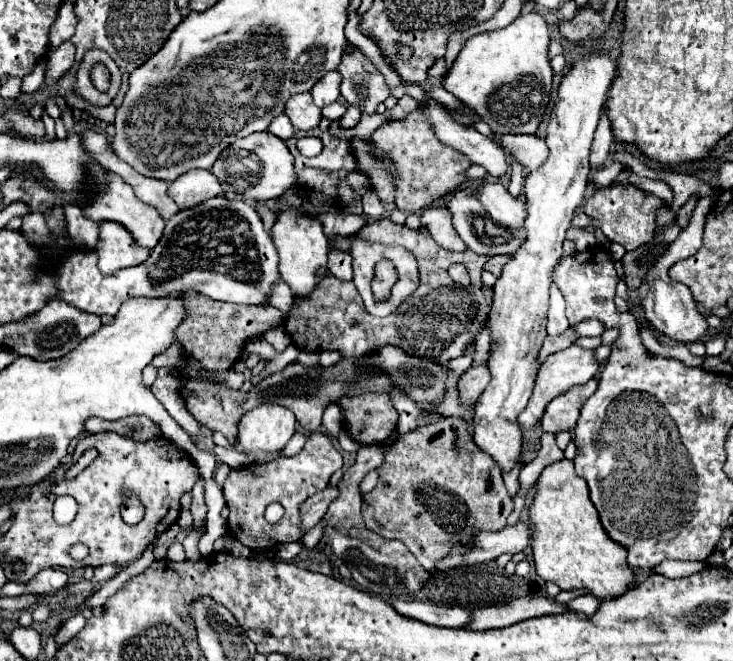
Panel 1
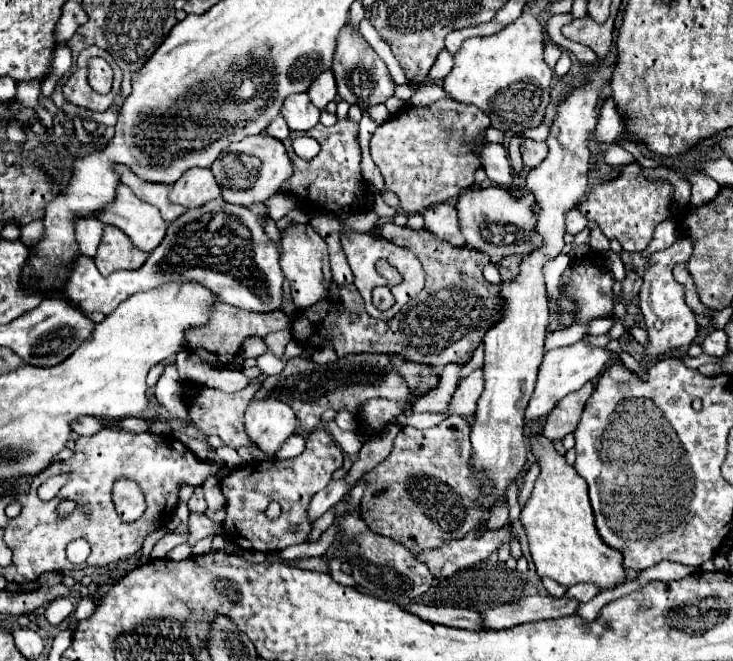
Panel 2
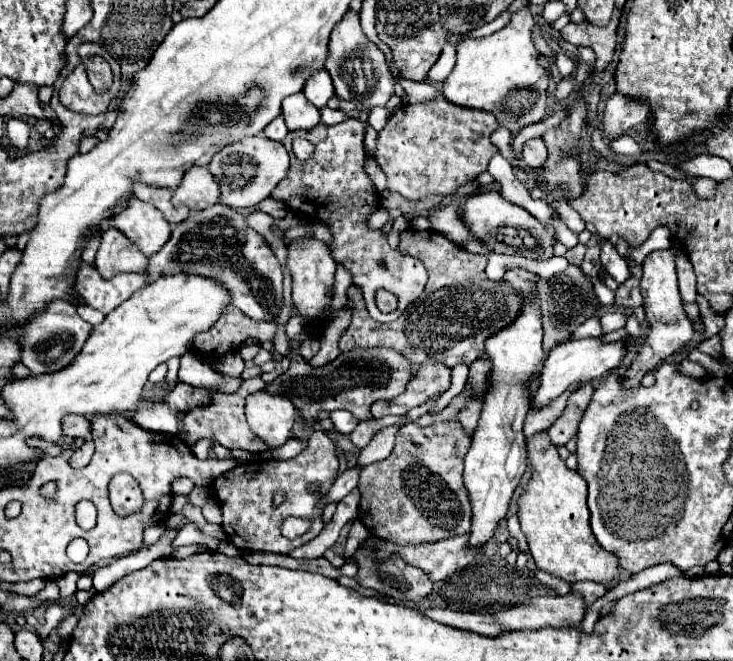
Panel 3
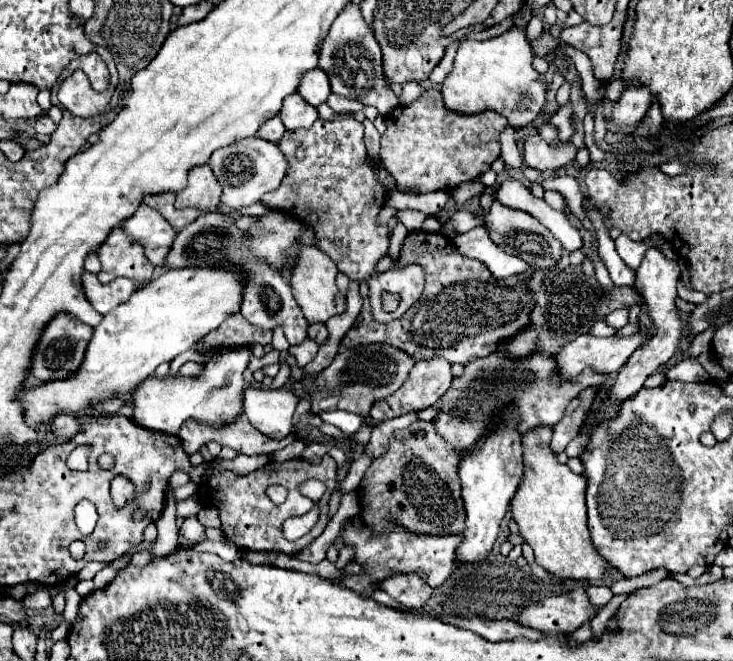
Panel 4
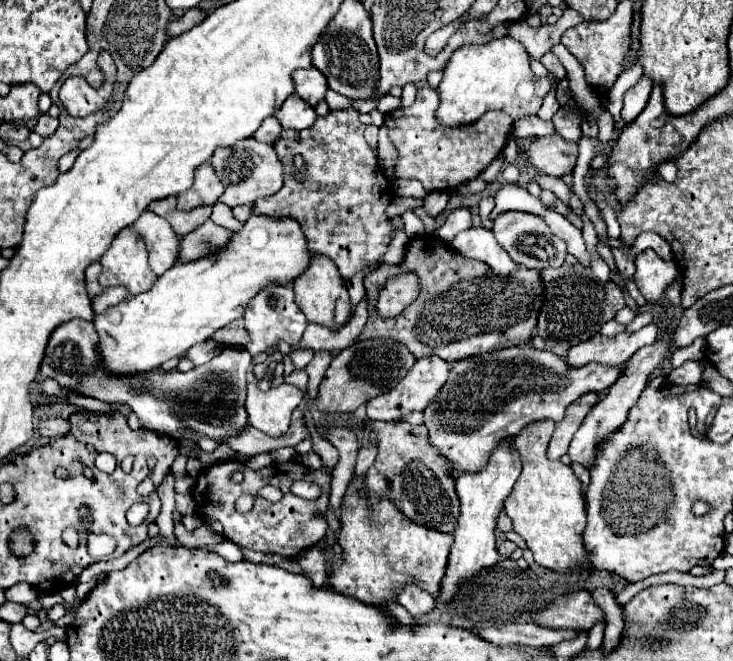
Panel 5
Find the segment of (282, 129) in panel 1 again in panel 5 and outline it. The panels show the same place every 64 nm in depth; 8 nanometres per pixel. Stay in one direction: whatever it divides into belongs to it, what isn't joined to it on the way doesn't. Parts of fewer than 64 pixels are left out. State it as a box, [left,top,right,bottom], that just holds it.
[254,116,280,144]

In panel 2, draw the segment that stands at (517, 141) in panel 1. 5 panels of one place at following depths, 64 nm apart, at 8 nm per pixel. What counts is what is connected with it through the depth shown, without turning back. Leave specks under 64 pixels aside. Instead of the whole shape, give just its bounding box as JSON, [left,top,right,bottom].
[522,140,546,168]

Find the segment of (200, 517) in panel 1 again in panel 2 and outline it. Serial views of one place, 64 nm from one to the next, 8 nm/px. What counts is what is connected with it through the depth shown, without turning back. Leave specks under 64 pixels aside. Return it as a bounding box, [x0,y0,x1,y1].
[187,486,207,513]

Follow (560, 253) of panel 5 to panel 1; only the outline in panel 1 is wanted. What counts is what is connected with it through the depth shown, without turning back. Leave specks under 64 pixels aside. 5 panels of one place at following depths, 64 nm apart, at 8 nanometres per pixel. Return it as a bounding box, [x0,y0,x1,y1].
[446,182,528,254]

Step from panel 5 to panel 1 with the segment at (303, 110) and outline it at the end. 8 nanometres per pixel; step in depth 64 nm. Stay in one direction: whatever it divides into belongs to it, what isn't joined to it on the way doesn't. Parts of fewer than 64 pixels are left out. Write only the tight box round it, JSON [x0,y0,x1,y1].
[284,92,322,130]

